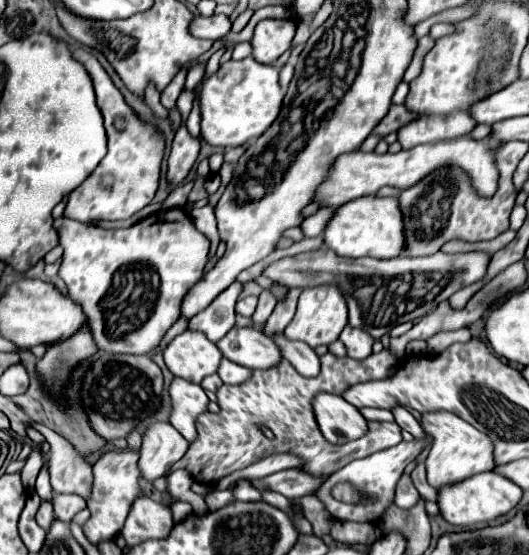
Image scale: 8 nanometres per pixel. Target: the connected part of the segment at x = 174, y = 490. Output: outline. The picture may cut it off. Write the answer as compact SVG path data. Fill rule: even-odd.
M183 468L181 470L173 470L169 474L167 482L169 482L169 494L171 496L175 496L175 499L179 499L180 501L193 504L193 500L195 500L195 492L191 492L193 478L189 476L187 470L183 470Z

